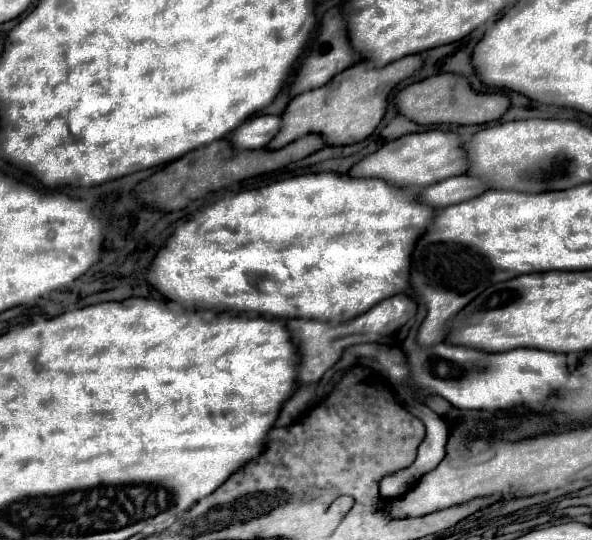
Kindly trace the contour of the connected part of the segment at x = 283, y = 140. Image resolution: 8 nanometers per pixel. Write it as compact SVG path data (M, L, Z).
M407 56L401 60L395 60L383 68L363 68L367 64L355 64L349 70L339 72L331 82L327 82L321 88L315 88L311 92L303 92L295 96L285 112L281 114L281 128L277 136L265 146L267 150L279 150L293 142L295 138L301 138L303 134L321 134L325 138L327 146L345 146L355 144L367 138L379 124L379 120L385 114L387 94L393 90L395 84L401 80L413 76L421 68L421 56Z

